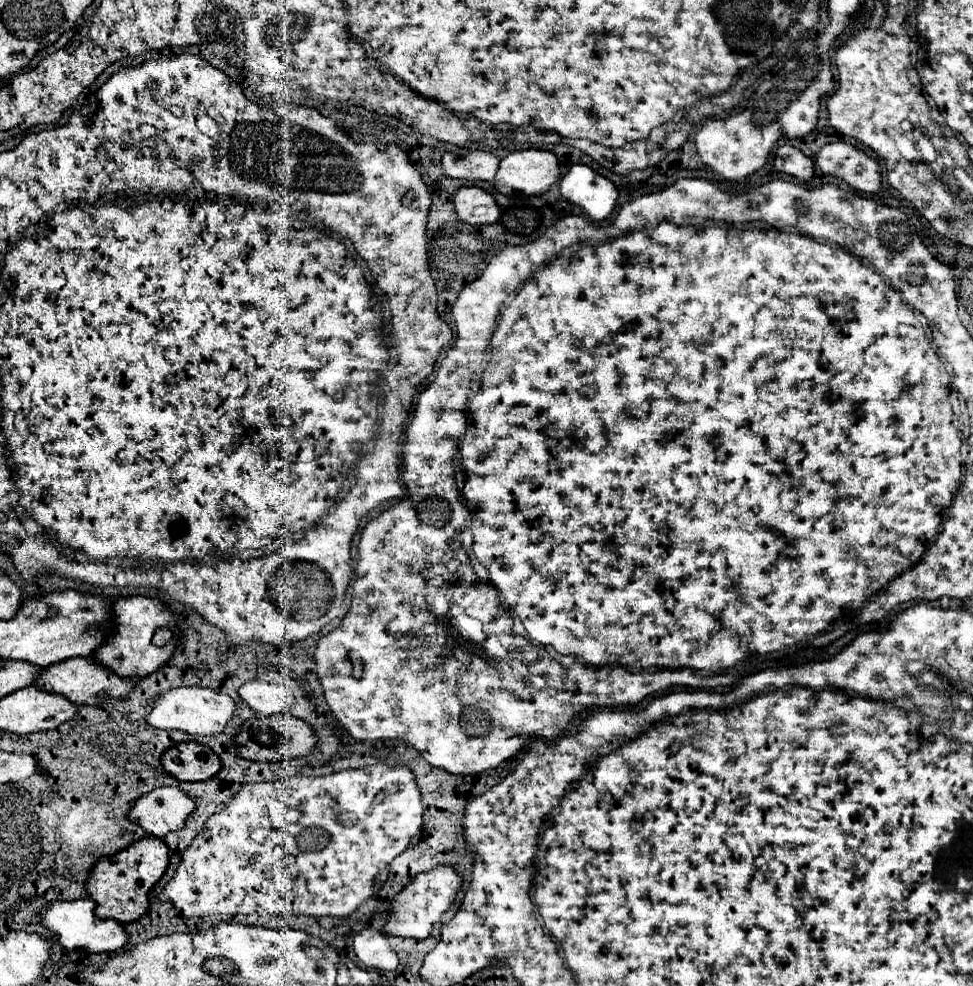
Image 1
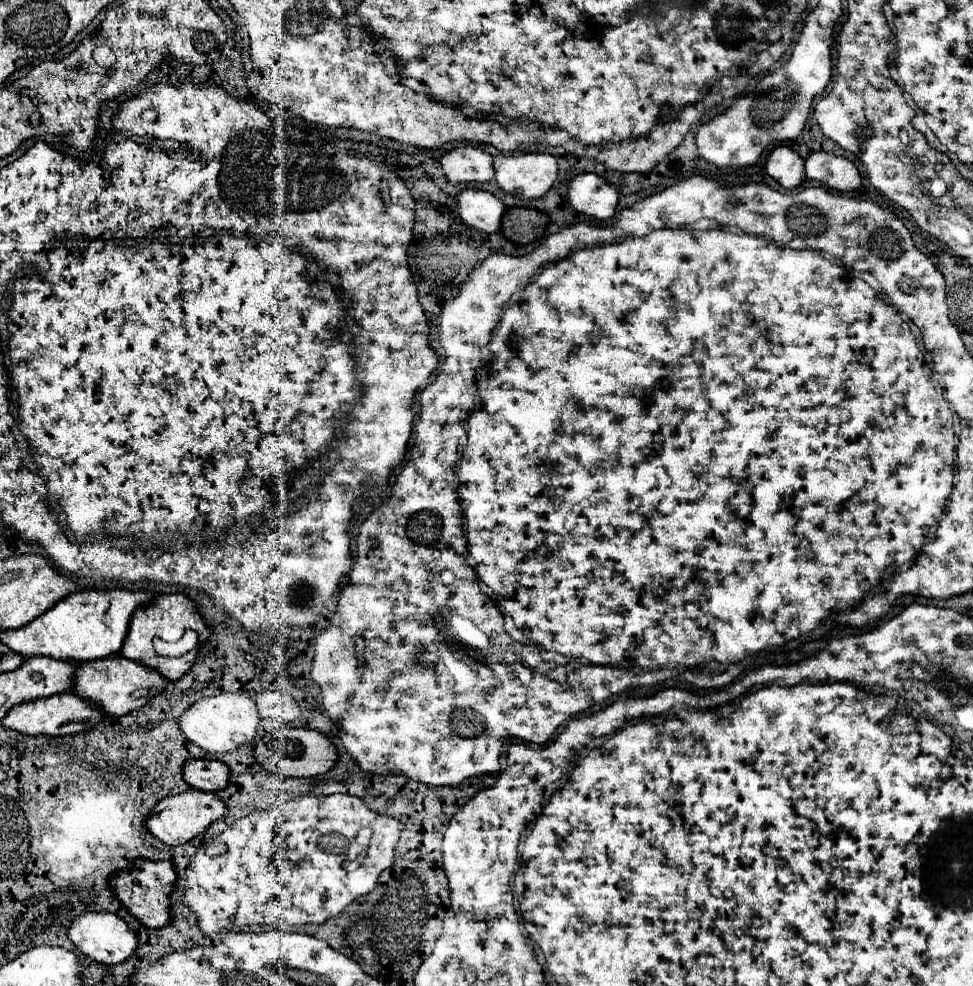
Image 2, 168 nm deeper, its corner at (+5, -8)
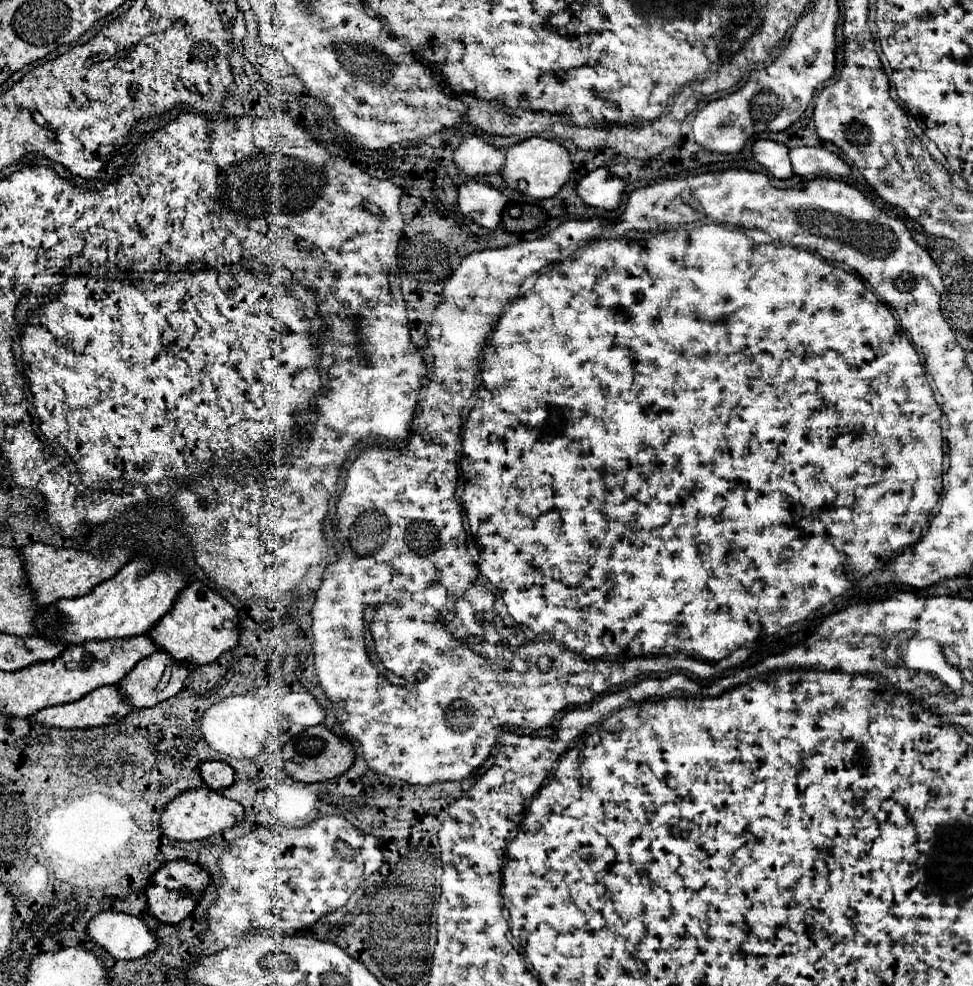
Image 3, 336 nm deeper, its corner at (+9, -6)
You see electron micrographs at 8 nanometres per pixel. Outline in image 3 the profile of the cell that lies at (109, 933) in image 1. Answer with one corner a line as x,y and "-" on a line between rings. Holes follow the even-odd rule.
98,913
88,923
88,939
114,959
138,959
158,947
146,923
126,913

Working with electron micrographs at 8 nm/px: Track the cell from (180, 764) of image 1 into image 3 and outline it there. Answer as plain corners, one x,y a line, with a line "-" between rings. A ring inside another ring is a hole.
204,761
200,763
200,777
206,787
220,791
234,783
234,769
222,761

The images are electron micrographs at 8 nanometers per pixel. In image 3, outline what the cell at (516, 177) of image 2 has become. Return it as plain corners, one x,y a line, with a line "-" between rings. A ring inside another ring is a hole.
530,137
518,145
512,145
506,149
506,163
500,171
504,183
508,189
516,189
516,183
524,179
526,191
524,195
534,197
534,199
544,199
544,197
554,197
558,189
568,181
572,173
572,159
570,153
556,141
548,141
542,137

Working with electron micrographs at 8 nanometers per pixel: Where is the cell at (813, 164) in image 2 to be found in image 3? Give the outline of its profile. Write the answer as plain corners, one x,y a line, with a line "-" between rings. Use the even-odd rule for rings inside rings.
796,147
790,149
790,159
796,175
816,175
826,173
832,177
850,175
850,165
842,161
836,153
822,147

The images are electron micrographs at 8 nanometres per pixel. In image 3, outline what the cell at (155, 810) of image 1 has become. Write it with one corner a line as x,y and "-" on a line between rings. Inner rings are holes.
208,787
200,789
190,789
172,799
160,813
160,829
166,837
174,841
196,841
196,839
206,839
218,831
224,831
228,827
234,827
240,823
244,817
244,809
240,803
226,799
222,793
212,791

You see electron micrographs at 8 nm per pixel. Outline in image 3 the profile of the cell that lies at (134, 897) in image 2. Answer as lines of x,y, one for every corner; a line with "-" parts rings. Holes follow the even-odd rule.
178,859
178,861
170,861
168,865
162,865
152,879
148,879
146,885
146,903
148,903
148,913
162,921
162,923
180,923
184,917
188,917
200,897
200,891
208,885
210,877
194,863
186,861
186,859

